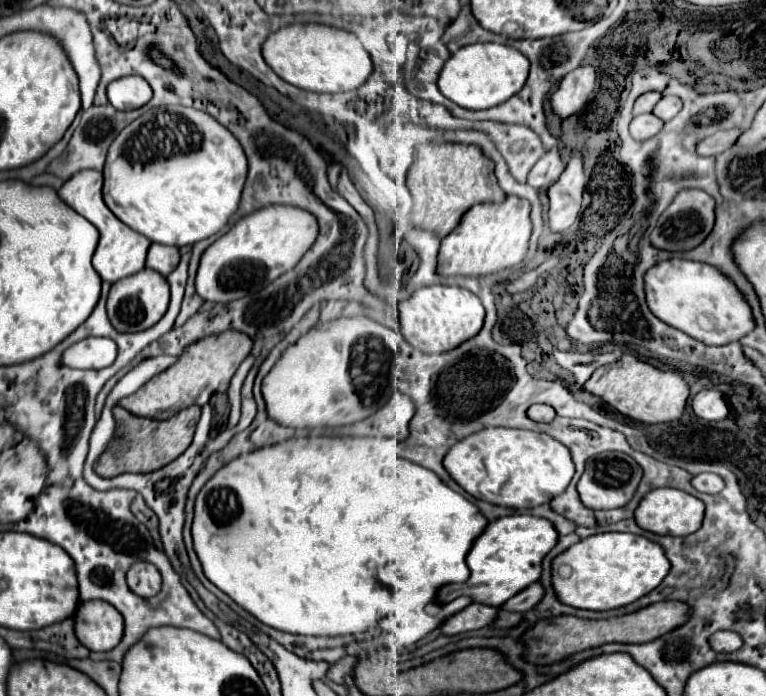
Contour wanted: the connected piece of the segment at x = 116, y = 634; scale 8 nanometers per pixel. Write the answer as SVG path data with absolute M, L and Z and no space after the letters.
M102 600L84 602L76 610L76 636L88 650L108 652L124 636L122 614Z

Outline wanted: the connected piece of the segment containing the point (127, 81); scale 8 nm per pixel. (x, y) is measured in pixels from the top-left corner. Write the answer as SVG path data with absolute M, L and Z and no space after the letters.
M126 76L108 84L108 100L116 110L128 112L142 108L152 98L150 84L140 76Z

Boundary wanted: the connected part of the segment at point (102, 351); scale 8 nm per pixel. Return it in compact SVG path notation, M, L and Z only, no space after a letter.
M86 338L70 346L62 360L70 368L106 368L116 360L118 346L110 338Z

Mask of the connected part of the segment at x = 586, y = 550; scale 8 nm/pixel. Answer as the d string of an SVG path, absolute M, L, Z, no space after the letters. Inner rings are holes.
M606 532L584 538L568 552L558 556L552 564L554 588L560 602L582 608L582 610L616 610L646 596L668 576L670 562L660 544L628 534L628 532ZM560 566L570 568L570 576L562 576Z

